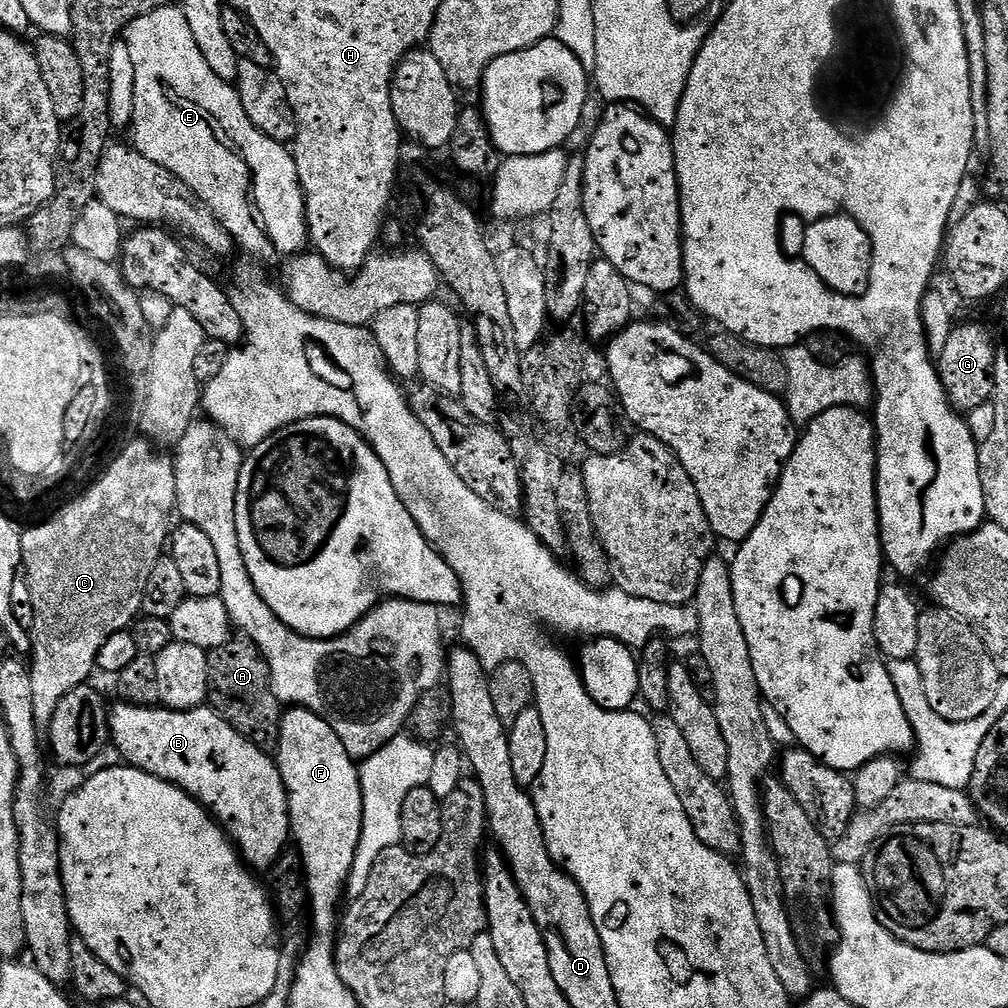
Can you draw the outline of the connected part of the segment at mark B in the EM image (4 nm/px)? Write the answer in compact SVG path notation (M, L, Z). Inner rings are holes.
M120 702L120 705L113 707L110 712L112 721L112 738L111 743L116 744L116 748L125 756L127 763L133 768L141 768L143 772L149 772L152 776L157 776L163 780L169 780L170 783L176 784L184 792L189 792L194 799L199 800L221 825L226 826L227 835L230 837L233 844L236 845L245 865L253 870L259 868L271 869L275 865L276 860L284 855L290 844L292 836L292 819L288 813L288 791L284 785L284 779L280 773L280 765L275 759L272 760L265 749L257 746L254 741L249 740L247 736L241 734L229 720L225 720L223 715L215 707L205 706L202 708L191 708L185 712L180 712L176 708L166 708L163 706L145 706L143 704L130 704Z

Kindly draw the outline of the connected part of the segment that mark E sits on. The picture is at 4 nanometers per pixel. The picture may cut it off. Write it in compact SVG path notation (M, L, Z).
M156 7L150 14L138 18L128 27L126 47L136 71L138 119L134 124L135 147L197 192L224 223L239 247L241 244L248 252L258 251L265 232L269 242L281 252L281 257L303 253L304 243L307 245L310 240L310 229L300 165L295 155L284 149L287 147L281 141L270 138L254 126L239 91L210 68L210 62L194 38L194 30L190 30L183 7Z

